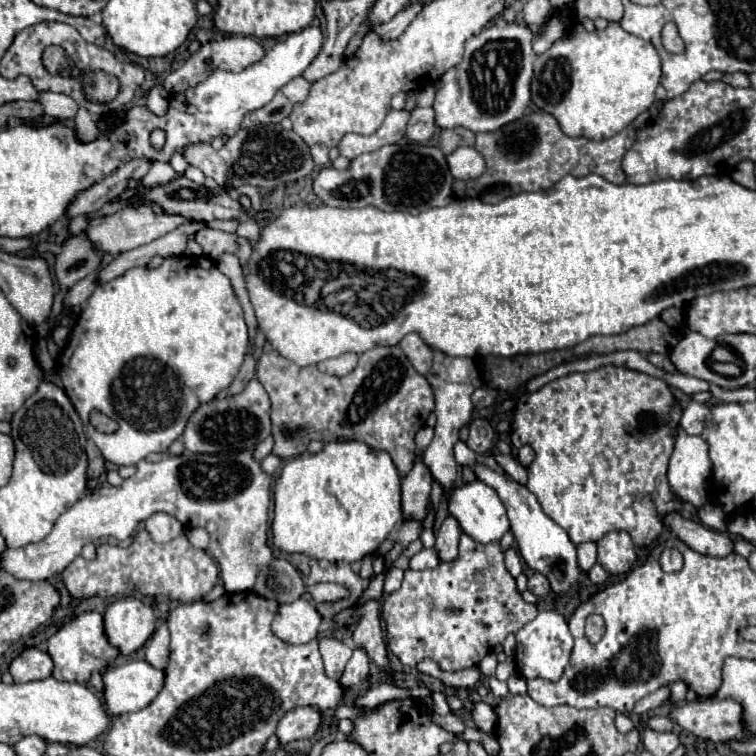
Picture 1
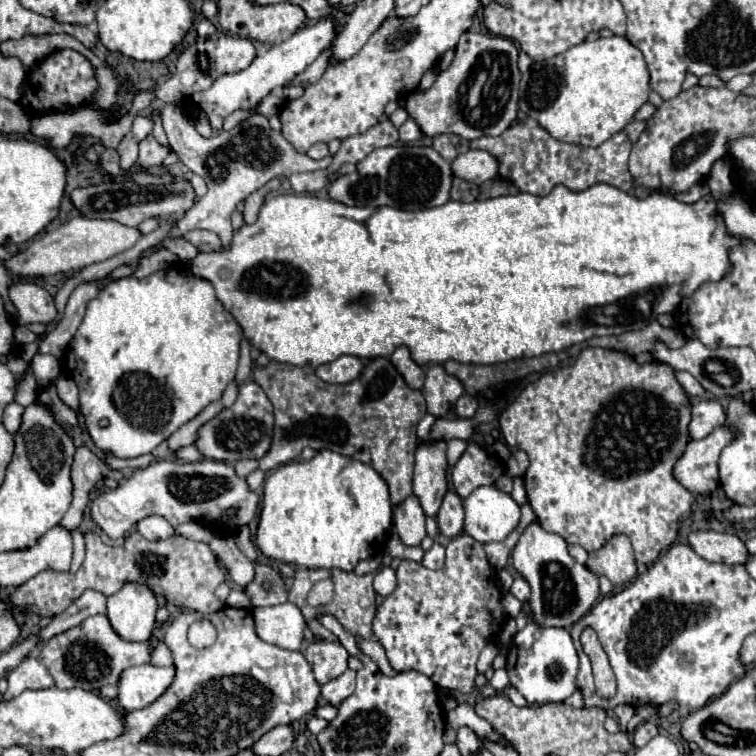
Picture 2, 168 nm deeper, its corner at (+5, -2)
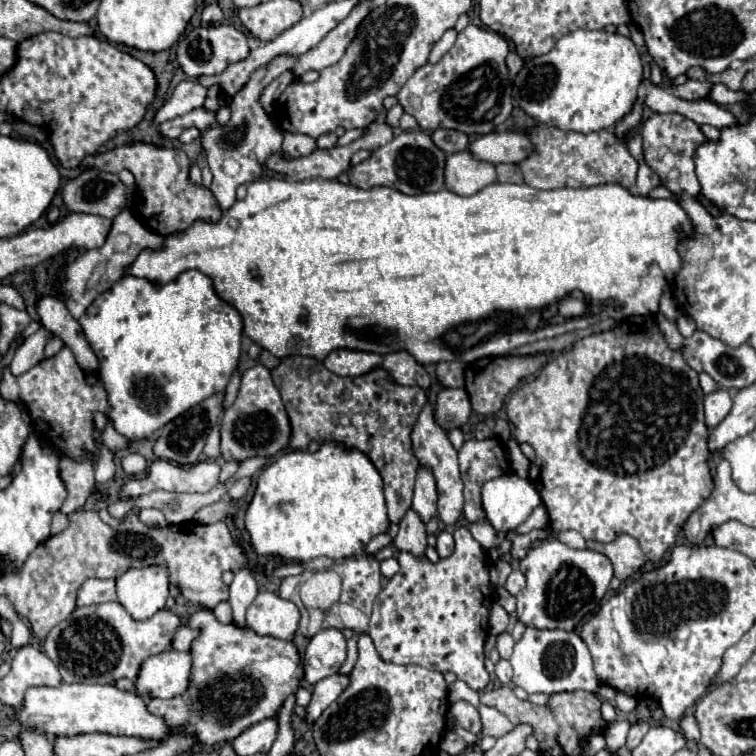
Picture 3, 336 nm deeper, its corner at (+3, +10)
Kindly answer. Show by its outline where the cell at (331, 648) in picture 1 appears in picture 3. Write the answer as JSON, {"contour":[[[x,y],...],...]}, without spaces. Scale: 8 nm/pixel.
{"contour":[[[320,630],[310,638],[304,652],[304,680],[316,684],[318,680],[332,676],[346,660],[346,638],[342,630]]]}

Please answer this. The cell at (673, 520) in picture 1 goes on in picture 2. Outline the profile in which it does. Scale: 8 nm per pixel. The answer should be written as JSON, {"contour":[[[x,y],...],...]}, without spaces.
{"contour":[[[696,530],[688,534],[690,548],[706,558],[708,562],[724,562],[724,564],[746,564],[748,550],[744,542],[726,532],[714,532],[714,530]]]}

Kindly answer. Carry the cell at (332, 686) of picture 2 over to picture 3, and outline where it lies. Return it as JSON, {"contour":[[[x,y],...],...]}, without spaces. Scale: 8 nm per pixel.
{"contour":[[[334,674],[334,676],[328,676],[328,678],[320,680],[318,684],[314,684],[312,700],[304,708],[306,710],[304,722],[314,724],[318,720],[318,716],[344,692],[346,686],[348,686],[348,676],[344,676],[344,674]]]}

